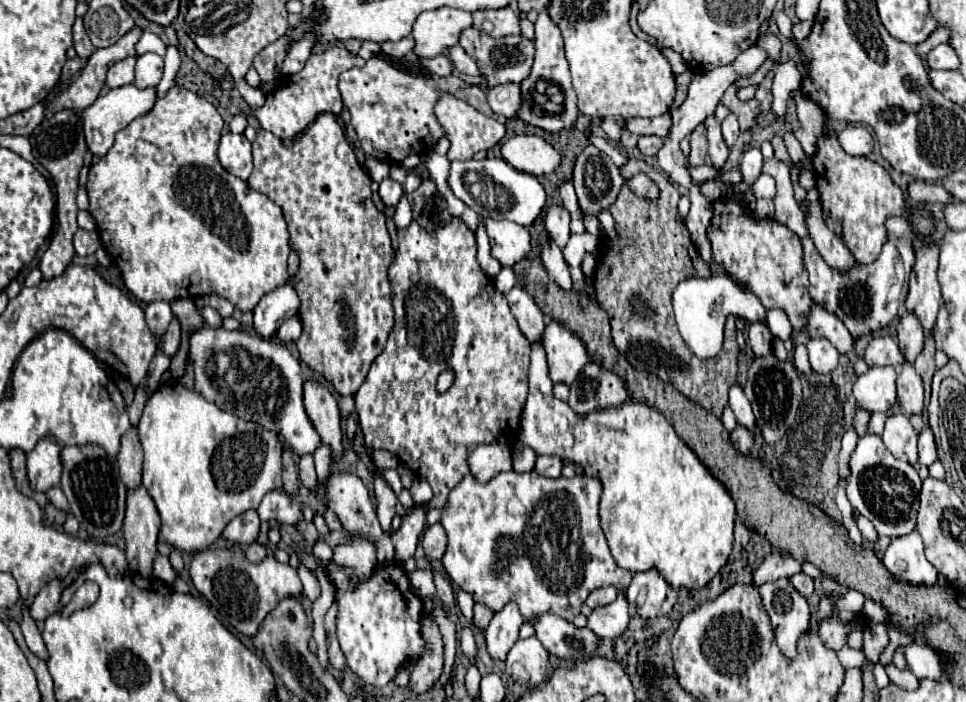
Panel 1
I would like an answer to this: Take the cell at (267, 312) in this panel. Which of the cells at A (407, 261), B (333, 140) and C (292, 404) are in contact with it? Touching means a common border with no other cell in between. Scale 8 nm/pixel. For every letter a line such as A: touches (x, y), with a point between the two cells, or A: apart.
A: apart
B: touches (297, 294)
C: touches (262, 336)

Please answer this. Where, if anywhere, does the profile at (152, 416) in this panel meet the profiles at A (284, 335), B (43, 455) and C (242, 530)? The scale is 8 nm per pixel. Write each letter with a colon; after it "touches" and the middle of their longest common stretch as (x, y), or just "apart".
A: apart
B: apart
C: touches (232, 518)

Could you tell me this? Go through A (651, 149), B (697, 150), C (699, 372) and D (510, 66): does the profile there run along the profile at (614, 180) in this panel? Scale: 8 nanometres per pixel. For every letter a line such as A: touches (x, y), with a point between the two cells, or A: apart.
A: apart
B: apart
C: touches (620, 188)
D: apart

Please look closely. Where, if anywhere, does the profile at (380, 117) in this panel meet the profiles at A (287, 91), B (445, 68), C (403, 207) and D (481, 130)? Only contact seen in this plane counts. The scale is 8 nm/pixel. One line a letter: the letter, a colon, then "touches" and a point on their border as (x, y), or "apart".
A: touches (338, 78)
B: touches (440, 75)
C: apart
D: touches (462, 101)

